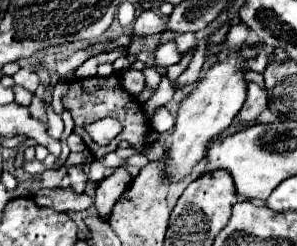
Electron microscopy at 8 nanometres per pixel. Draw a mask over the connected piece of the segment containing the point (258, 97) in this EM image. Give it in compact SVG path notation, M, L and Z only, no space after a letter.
M249 83L247 85L247 99L245 99L241 111L237 113L237 119L243 121L243 123L255 121L263 109L267 109L267 95L265 95L265 91L261 87L257 87L255 83Z

